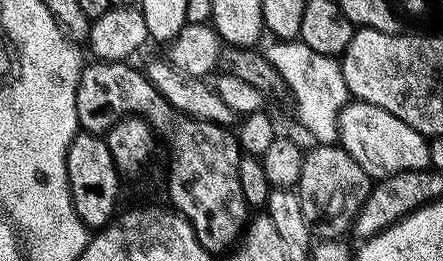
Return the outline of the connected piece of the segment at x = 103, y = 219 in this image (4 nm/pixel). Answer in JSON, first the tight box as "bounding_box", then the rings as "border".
{"bounding_box":[66,132,122,231],"border":[[[77,132],[66,152],[66,176],[74,212],[78,212],[78,216],[89,231],[99,230],[101,226],[108,225],[116,217],[118,213],[116,201],[120,198],[122,176],[116,170],[114,159],[110,157],[110,148],[106,148],[103,136]]]}

